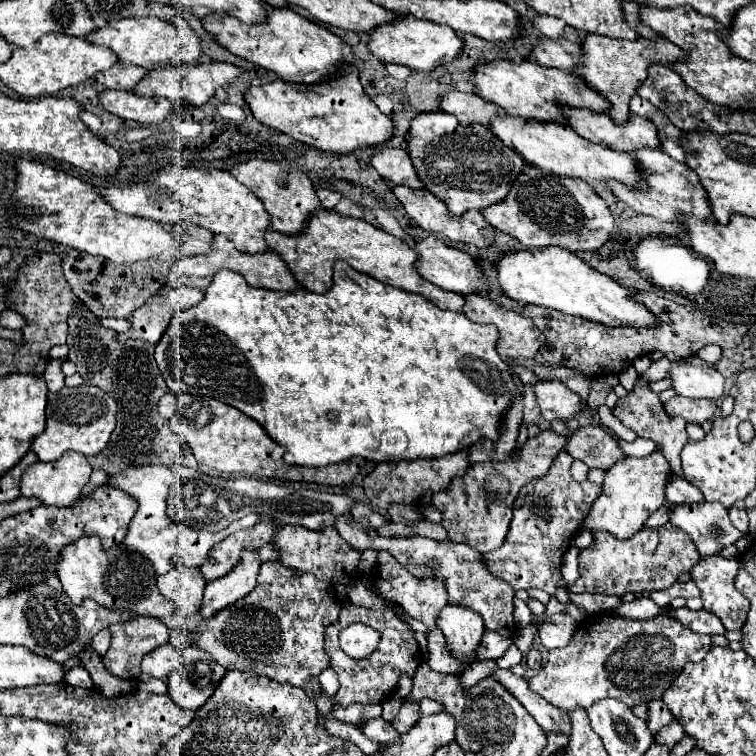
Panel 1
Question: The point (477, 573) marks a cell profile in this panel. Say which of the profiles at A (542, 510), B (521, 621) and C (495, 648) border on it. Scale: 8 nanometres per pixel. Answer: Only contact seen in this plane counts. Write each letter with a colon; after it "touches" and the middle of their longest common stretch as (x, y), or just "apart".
A: touches (496, 576)
B: touches (513, 613)
C: touches (500, 634)

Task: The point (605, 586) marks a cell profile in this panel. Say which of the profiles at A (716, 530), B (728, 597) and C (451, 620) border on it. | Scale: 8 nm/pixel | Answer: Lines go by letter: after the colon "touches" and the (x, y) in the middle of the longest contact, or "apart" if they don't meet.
A: touches (688, 535)
B: touches (694, 564)
C: apart

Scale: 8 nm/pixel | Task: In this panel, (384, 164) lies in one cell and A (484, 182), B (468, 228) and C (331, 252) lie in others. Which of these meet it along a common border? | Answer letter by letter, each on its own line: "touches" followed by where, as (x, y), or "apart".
A: touches (414, 166)
B: touches (408, 186)
C: apart

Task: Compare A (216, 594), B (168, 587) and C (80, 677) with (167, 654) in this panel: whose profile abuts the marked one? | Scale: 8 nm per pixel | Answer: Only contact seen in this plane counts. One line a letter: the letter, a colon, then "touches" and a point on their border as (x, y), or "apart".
A: apart
B: apart
C: apart

